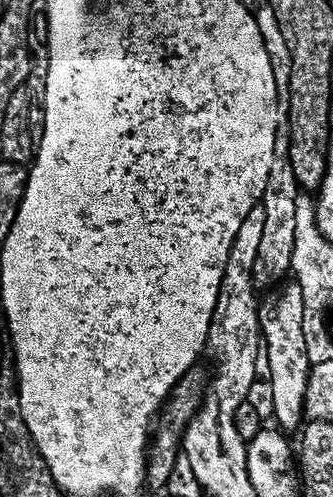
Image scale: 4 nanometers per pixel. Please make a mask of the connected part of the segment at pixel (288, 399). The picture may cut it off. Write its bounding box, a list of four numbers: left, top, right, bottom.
[257,280,313,432]

